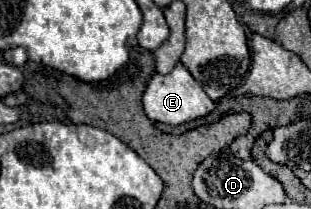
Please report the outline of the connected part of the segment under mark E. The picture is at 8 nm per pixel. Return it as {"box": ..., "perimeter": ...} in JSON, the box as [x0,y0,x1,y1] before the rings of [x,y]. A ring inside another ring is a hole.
{"box":[143,63,215,125],"perimeter":[[[177,63],[175,69],[167,75],[155,73],[143,93],[143,109],[151,121],[161,121],[167,125],[181,125],[185,121],[193,121],[197,117],[205,117],[215,109],[215,103],[207,97],[203,87],[191,77],[191,73]]]}

